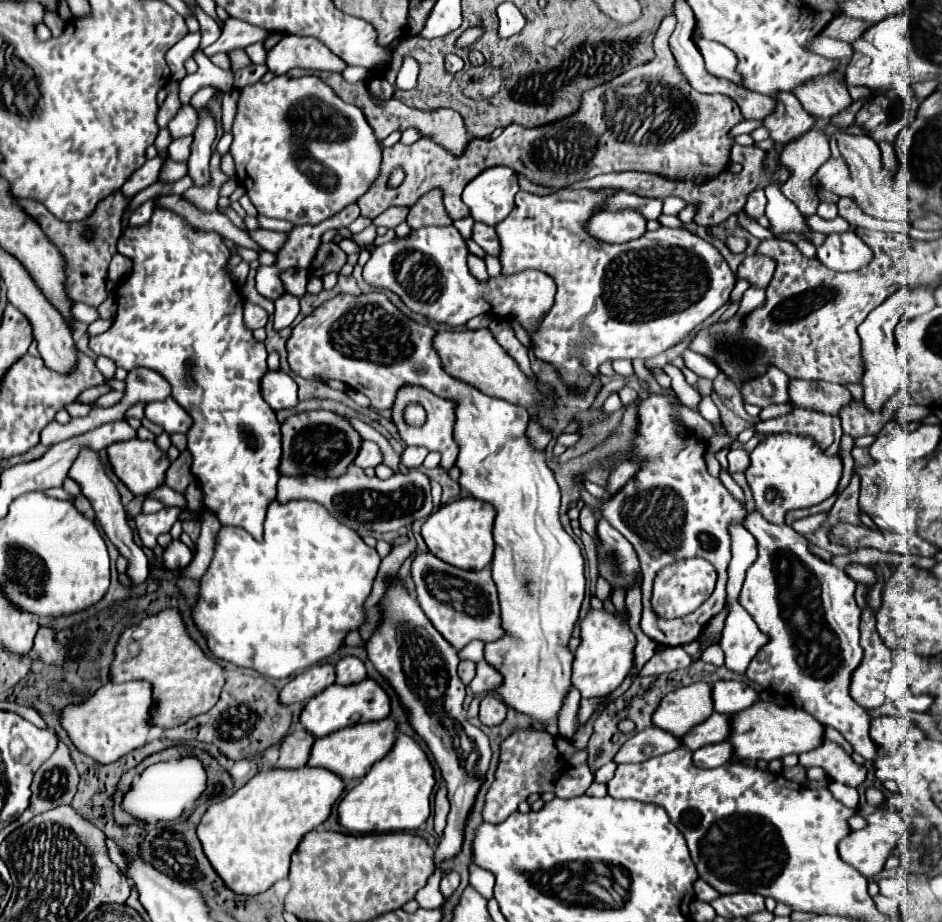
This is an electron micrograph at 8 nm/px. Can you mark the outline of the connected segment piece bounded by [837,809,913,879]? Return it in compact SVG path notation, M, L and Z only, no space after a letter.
M877 809L873 815L867 817L867 827L861 831L853 831L849 833L845 839L841 839L841 843L837 845L837 851L841 855L841 859L845 863L849 863L851 867L855 867L861 875L865 875L867 879L877 875L883 865L885 859L891 855L891 849L897 845L897 841L905 835L905 833L913 833L913 829L903 821L901 813L895 809Z

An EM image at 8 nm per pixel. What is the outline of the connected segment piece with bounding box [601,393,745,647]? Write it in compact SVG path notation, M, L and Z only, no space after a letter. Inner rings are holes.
M651 393L645 401L639 403L637 411L637 437L633 441L633 453L627 459L637 459L641 463L639 471L633 475L629 485L625 485L619 495L613 495L609 501L601 505L601 515L629 539L639 555L641 561L641 571L643 571L643 617L641 617L641 627L647 637L651 637L655 643L665 645L665 647L677 647L685 645L691 641L697 641L707 623L723 609L725 605L725 583L727 583L727 565L731 559L731 539L729 539L729 523L731 521L743 521L745 519L745 507L725 489L725 485L711 477L705 465L705 449L707 445L703 443L701 437L695 433L689 433L685 423L681 421L679 415L679 397L677 395L659 395ZM691 557L701 557L717 569L717 585L713 591L713 597L709 597L697 611L681 617L681 619L657 619L653 615L653 607L649 607L649 597L653 591L653 579L661 567L667 567L673 561L681 559L691 559Z

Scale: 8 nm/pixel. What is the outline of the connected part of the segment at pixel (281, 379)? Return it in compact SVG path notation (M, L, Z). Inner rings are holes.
M267 371L261 379L261 395L275 411L295 407L297 383L283 371Z

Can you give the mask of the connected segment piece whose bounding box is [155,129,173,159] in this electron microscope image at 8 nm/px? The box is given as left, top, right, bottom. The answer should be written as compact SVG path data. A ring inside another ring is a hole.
M161 129L155 139L155 147L157 147L157 151L159 151L159 155L161 155L163 159L167 157L167 147L169 147L171 141L173 141L173 139L171 139L169 131L167 131L167 129Z

